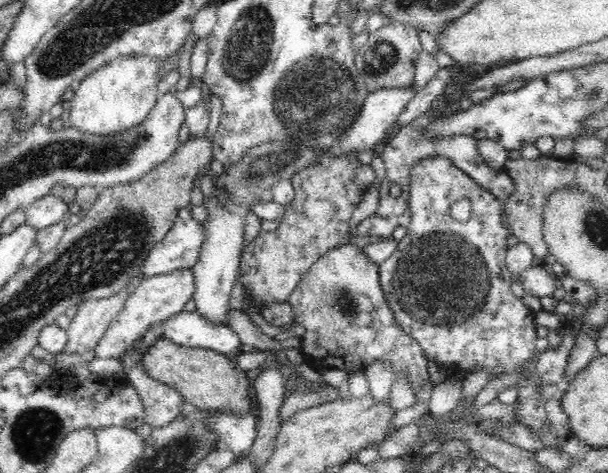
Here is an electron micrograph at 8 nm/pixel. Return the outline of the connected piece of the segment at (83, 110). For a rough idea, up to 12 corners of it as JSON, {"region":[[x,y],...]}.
{"region":[[120,56],[75,85],[71,126],[106,136],[156,104],[152,56]]}

